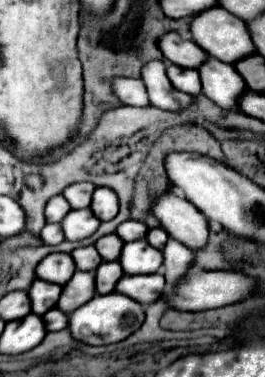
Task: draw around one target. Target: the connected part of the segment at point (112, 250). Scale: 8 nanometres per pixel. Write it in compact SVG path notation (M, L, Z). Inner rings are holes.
M112 233L112 235L104 235L104 237L100 237L100 239L94 243L96 251L104 257L104 261L118 261L120 251L122 251L122 245L124 245L124 243L122 243L118 237L114 237L114 233Z

